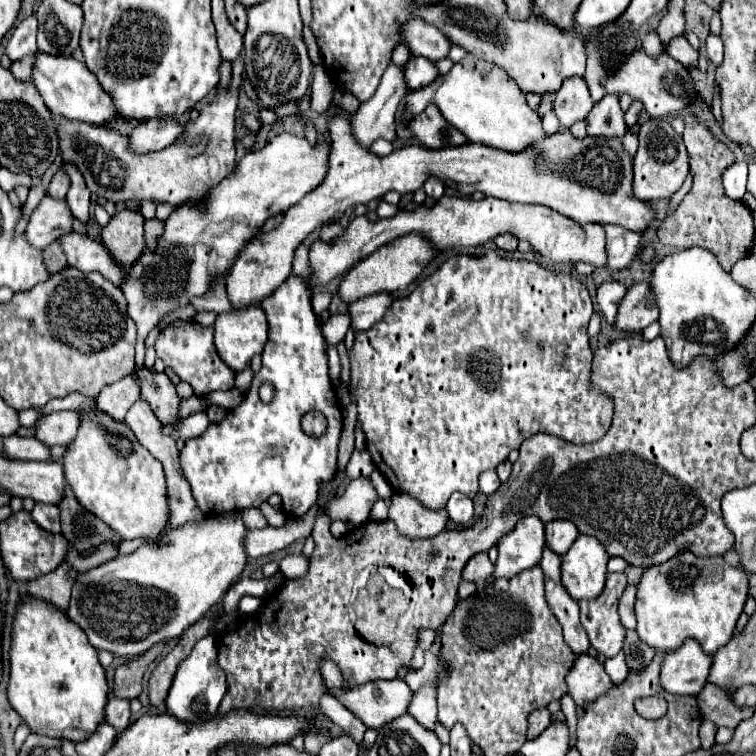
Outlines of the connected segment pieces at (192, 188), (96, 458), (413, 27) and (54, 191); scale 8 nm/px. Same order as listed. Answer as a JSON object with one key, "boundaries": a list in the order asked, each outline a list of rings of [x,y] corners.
{"boundaries":[[[[243,54],[233,62],[233,82],[229,86],[229,92],[219,94],[219,98],[201,110],[195,122],[189,120],[185,124],[183,134],[175,144],[159,152],[133,156],[133,152],[127,148],[127,138],[115,130],[57,118],[63,158],[65,162],[77,164],[91,192],[113,202],[153,200],[179,206],[187,200],[201,200],[207,188],[217,186],[235,168],[235,110],[241,74]]],[[[97,408],[81,410],[79,412],[79,432],[75,440],[67,444],[61,464],[65,470],[65,480],[73,488],[81,506],[85,506],[105,524],[109,524],[123,540],[149,538],[151,542],[155,542],[161,538],[161,532],[169,524],[163,468],[149,452],[145,452],[145,448],[141,448],[139,440],[133,436],[133,432],[129,432],[129,426],[125,422],[119,422],[111,418],[107,412],[101,412]]],[[[421,20],[405,22],[405,28],[401,28],[401,44],[407,46],[413,56],[423,56],[431,62],[447,58],[451,46],[435,26],[429,26]]],[[[59,170],[47,188],[47,196],[55,198],[55,200],[65,200],[67,190],[69,190],[69,178],[63,174],[63,170]]]]}

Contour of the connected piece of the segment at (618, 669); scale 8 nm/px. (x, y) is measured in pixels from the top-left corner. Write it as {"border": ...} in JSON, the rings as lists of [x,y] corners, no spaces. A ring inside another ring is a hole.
{"border":[[[619,652],[619,656],[607,658],[605,670],[607,670],[609,678],[611,678],[615,684],[621,684],[621,682],[627,678],[627,674],[629,674],[629,666],[627,666],[627,662],[625,662],[625,654]]]}

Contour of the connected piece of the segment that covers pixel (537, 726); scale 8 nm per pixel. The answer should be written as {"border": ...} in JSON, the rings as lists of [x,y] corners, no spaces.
{"border":[[[547,708],[543,710],[535,710],[529,714],[529,730],[527,730],[527,740],[537,738],[547,726],[551,724],[551,714],[547,712]]]}

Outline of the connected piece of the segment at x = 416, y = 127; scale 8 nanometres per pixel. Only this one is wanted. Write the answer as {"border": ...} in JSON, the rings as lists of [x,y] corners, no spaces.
{"border":[[[429,104],[421,114],[413,116],[413,120],[405,124],[405,128],[413,134],[413,138],[419,140],[419,144],[431,150],[461,146],[467,142],[467,138],[441,116],[435,104]]]}

